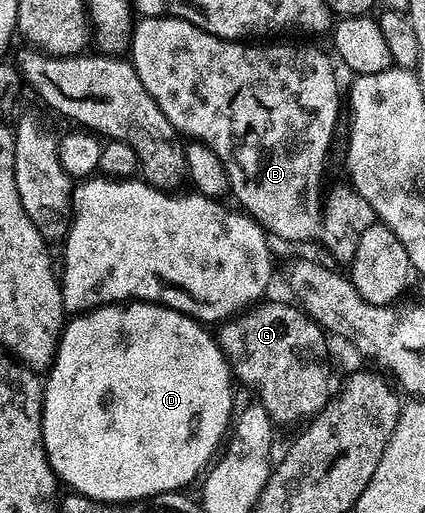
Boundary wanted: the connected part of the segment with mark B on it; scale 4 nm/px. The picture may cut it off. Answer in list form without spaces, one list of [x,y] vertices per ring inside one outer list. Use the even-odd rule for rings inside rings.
[[[142,17],[135,20],[132,25],[128,60],[133,63],[136,75],[140,75],[140,83],[144,83],[148,95],[156,99],[156,107],[160,107],[160,111],[168,115],[168,123],[172,123],[175,131],[185,138],[204,143],[213,153],[220,155],[220,163],[224,163],[224,171],[230,180],[232,197],[239,201],[235,202],[245,212],[258,220],[267,234],[275,238],[283,237],[286,241],[319,241],[317,244],[326,249],[335,262],[339,261],[337,262],[339,266],[349,266],[351,259],[356,255],[356,247],[360,247],[360,235],[364,235],[368,227],[376,224],[376,218],[368,199],[355,193],[346,183],[336,186],[322,205],[322,172],[326,169],[326,152],[330,149],[330,140],[333,139],[334,128],[338,125],[338,77],[334,74],[335,62],[329,52],[326,54],[324,50],[317,49],[314,45],[258,44],[262,43],[247,43],[245,40],[226,41],[179,17]]]

